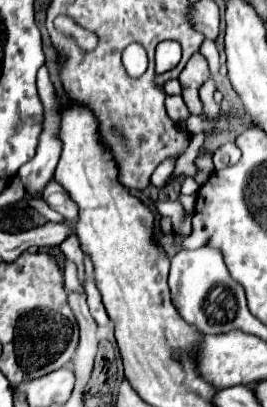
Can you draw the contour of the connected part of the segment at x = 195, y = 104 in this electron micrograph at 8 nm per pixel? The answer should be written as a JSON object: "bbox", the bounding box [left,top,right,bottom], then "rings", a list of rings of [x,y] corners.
{"bbox":[179,53,209,115],"rings":[[[195,53],[185,69],[179,75],[179,83],[181,83],[181,95],[183,101],[189,109],[191,115],[199,115],[201,113],[201,99],[199,99],[199,89],[201,85],[209,79],[209,65],[205,61],[205,57],[201,53]]]}

